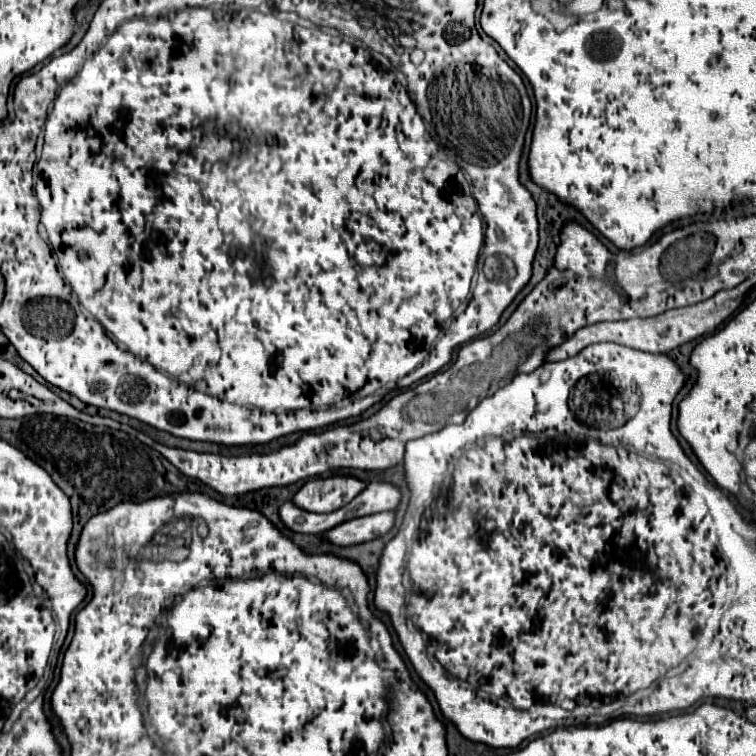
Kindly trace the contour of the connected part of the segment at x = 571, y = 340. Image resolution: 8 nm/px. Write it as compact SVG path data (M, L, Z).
M716 293L714 297L710 297L708 301L696 303L692 307L680 307L680 309L672 309L666 313L660 313L656 317L648 317L648 319L628 319L628 321L614 321L614 323L594 323L590 327L580 329L578 333L574 333L574 337L568 337L566 341L562 341L562 345L550 349L550 353L546 353L546 361L562 361L568 357L574 357L576 353L580 353L584 347L594 345L594 343L602 343L602 341L612 341L612 343L620 343L626 347L634 347L640 351L648 351L648 353L668 353L688 341L694 341L706 333L712 333L730 313L736 311L736 307L730 307L732 299L720 297L720 293Z

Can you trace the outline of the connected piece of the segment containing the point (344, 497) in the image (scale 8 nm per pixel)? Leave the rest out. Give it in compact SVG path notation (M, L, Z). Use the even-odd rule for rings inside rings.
M354 477L310 479L292 497L292 503L310 513L332 513L350 503L364 487L366 483Z

